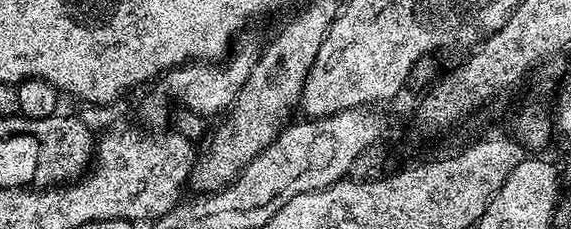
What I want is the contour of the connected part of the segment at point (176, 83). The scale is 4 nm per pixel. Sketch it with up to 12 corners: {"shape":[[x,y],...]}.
{"shape":[[251,31],[225,59],[187,61],[138,105],[143,126],[172,117],[170,97],[210,119],[225,114],[264,48]]}

